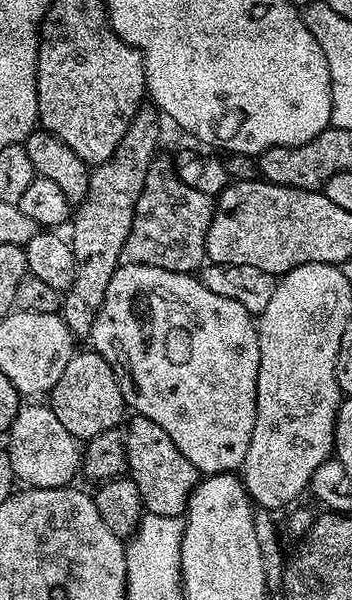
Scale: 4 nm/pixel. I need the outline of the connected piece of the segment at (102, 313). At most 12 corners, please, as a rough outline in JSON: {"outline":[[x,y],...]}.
{"outline":[[122,264],[88,337],[199,474],[241,469],[260,342],[197,275]]}

